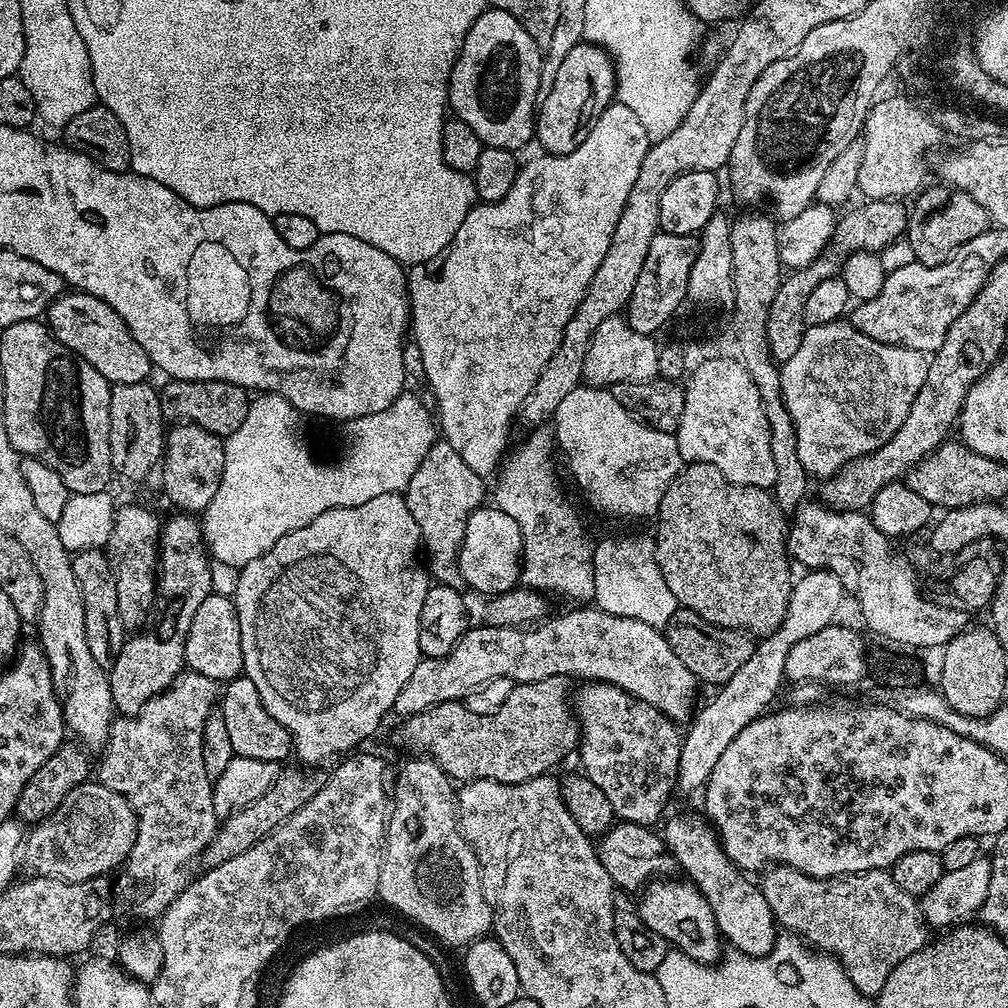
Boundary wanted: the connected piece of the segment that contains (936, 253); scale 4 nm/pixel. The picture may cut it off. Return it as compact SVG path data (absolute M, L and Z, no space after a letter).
M943 182L927 188L911 201L913 204L910 204L908 214L906 240L914 250L915 263L938 266L949 260L958 250L958 246L966 246L970 238L978 238L978 234L985 232L990 221L986 210L982 210L982 206L978 206L978 202L970 198L970 194Z

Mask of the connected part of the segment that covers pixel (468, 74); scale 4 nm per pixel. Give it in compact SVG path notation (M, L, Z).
M488 6L480 13L479 18L470 26L466 38L456 55L452 73L448 79L447 107L455 119L466 122L474 134L478 134L480 143L490 148L511 148L520 150L523 144L532 144L534 125L541 99L540 65L542 49L522 30L518 18L506 14L506 10Z

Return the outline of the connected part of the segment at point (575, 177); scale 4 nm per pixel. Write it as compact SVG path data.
M609 104L595 117L584 141L575 150L570 154L534 157L517 171L506 198L489 204L477 203L462 218L458 234L454 234L442 254L425 264L411 265L407 273L410 336L422 358L423 379L428 380L440 407L438 428L442 438L458 450L462 462L474 474L491 477L491 472L493 475L505 459L512 419L517 419L523 398L538 382L542 366L558 350L566 322L574 318L590 278L594 278L602 258L606 258L614 226L622 218L630 186L638 178L649 143L646 126L642 126L631 104Z

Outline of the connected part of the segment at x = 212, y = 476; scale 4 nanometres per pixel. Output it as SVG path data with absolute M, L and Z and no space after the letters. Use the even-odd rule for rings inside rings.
M187 422L169 427L164 441L162 472L164 468L164 492L172 504L177 504L184 514L203 513L206 506L218 494L218 482L222 482L222 470L226 462L224 440L202 430L202 426Z

